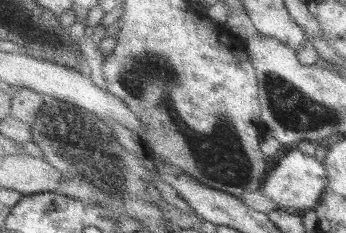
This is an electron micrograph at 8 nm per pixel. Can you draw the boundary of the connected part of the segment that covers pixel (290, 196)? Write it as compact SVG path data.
M290 147L266 178L261 193L270 200L275 200L283 210L297 208L305 212L314 210L321 202L328 181L328 169L324 161L316 160L314 156L308 156L295 147Z

